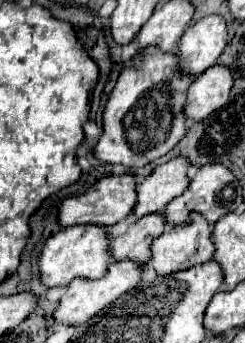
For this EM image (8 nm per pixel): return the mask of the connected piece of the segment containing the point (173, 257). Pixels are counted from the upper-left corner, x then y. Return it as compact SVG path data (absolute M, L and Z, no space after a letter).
M191 214L191 224L177 226L165 230L159 238L151 244L151 266L157 274L167 276L179 270L187 270L199 264L205 264L213 258L213 242L211 242L211 226L201 214Z

